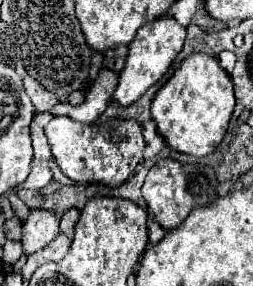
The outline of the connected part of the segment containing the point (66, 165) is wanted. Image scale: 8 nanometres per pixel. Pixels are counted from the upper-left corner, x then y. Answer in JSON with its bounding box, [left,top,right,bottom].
[44,116,146,188]

